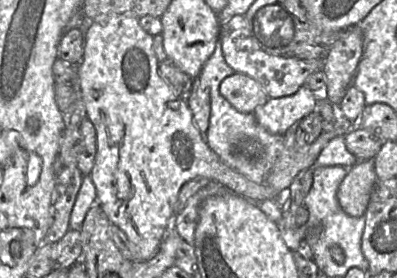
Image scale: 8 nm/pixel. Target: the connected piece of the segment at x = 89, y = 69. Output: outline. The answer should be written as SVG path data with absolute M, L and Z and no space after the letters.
M112 16L106 22L92 22L84 32L83 56L75 67L87 118L97 133L95 164L90 174L96 188L97 203L110 222L120 228L133 244L137 261L148 261L158 253L180 189L196 177L217 182L257 206L263 200L277 200L283 196L266 183L257 184L233 170L212 151L196 126L186 100L178 97L161 77L153 38L134 16Z

